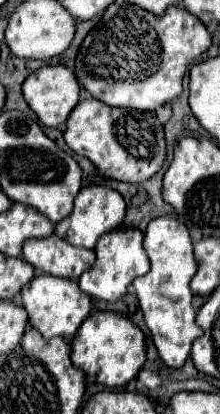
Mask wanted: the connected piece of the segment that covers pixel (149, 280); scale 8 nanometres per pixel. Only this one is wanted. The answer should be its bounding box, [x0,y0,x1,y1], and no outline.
[134,217,204,369]

